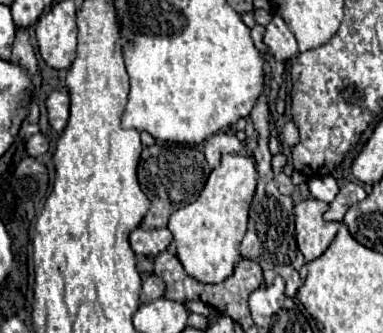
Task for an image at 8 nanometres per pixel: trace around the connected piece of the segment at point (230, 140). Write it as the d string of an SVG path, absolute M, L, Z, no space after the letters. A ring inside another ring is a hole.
M219 131L205 141L205 157L211 167L217 167L221 163L223 153L239 153L241 149L243 149L243 143L235 137L235 133Z

